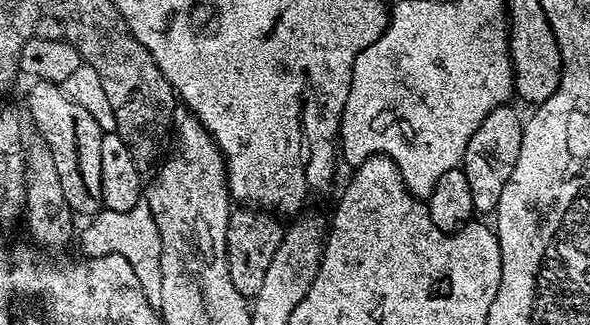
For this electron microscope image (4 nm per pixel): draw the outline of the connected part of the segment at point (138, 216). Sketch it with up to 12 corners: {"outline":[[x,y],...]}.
{"outline":[[146,201],[100,209],[77,242],[125,256],[145,300],[161,304],[161,232]]}

